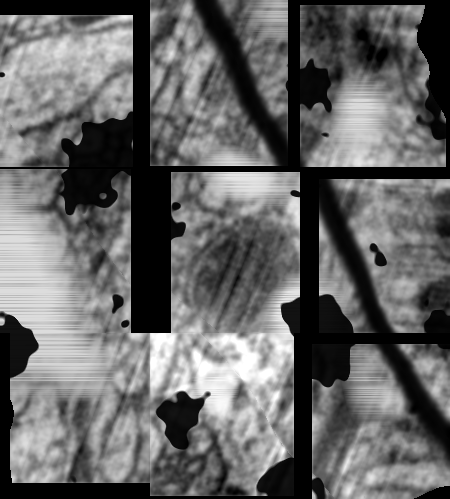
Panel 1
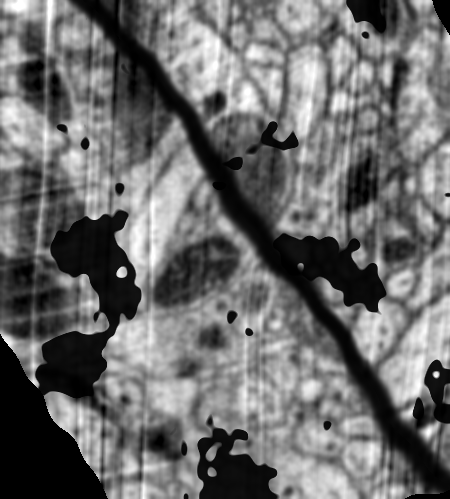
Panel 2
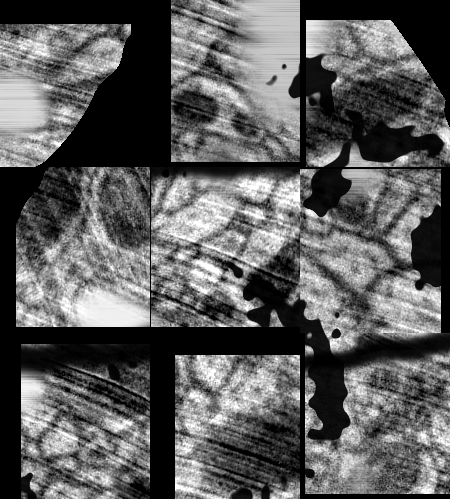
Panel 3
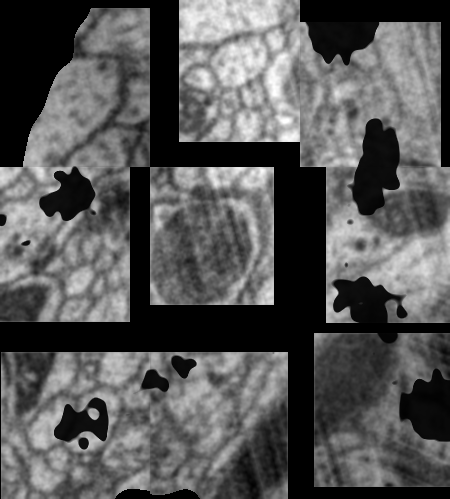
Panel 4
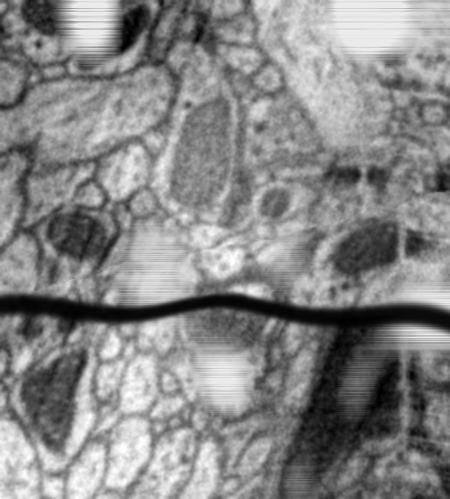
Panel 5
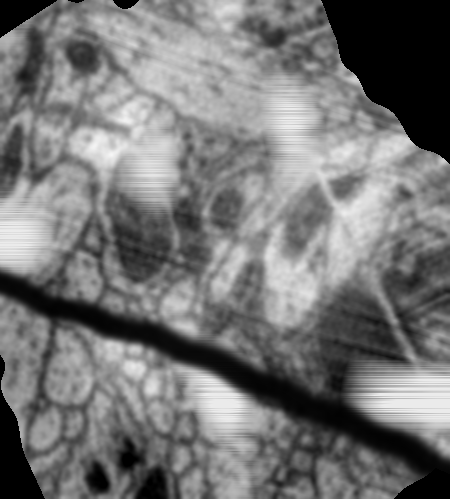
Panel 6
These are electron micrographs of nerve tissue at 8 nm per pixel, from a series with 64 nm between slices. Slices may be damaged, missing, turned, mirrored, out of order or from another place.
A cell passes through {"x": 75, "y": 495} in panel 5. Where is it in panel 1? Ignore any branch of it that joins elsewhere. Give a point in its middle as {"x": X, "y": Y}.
{"x": 121, "y": 448}

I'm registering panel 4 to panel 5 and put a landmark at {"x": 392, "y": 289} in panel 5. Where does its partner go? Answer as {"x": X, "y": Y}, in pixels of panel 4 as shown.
{"x": 433, "y": 253}

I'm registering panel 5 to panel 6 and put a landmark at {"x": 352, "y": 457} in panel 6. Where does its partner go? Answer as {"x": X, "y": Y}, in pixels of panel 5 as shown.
{"x": 244, "y": 446}

